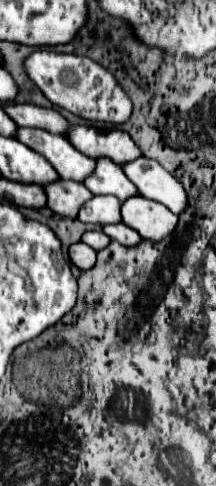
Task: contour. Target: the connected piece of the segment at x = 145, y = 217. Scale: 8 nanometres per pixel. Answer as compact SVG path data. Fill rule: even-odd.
M140 194L124 200L120 206L120 214L126 226L132 226L136 232L142 234L142 238L154 242L164 240L176 228L178 222L178 216L172 214L166 206L148 200Z

